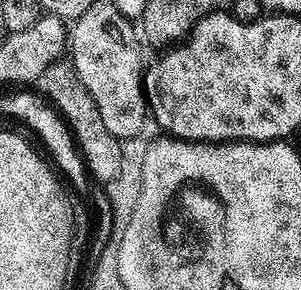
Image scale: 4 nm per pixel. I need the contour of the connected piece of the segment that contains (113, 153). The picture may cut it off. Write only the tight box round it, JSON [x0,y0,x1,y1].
[34,58,125,179]

